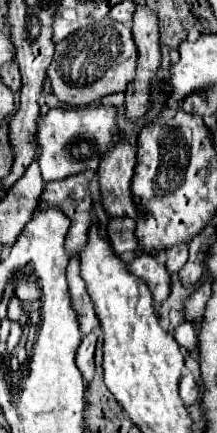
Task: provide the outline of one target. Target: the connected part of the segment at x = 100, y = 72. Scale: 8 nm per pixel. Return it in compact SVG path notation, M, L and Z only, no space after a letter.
M104 19L98 25L88 25L74 31L64 41L56 43L56 55L48 69L48 81L54 95L74 107L90 105L102 97L126 91L134 81L138 65L138 47L132 29L120 21Z

